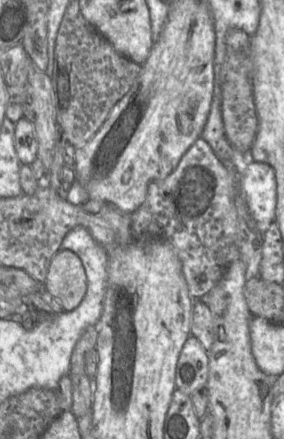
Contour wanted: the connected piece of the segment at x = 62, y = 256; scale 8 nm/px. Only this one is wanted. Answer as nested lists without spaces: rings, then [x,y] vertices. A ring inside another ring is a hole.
[[[60,249],[52,258],[44,283],[44,291],[55,297],[63,311],[75,309],[85,296],[87,277],[79,256]]]

